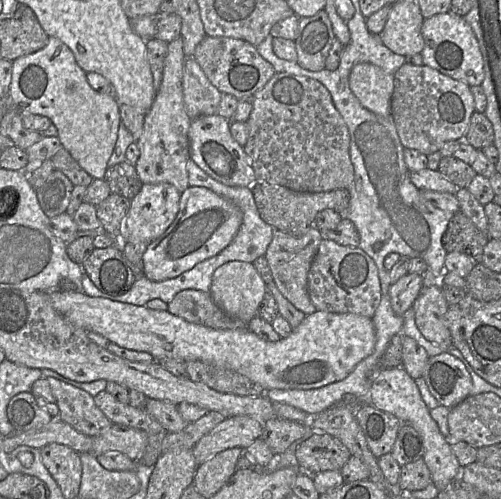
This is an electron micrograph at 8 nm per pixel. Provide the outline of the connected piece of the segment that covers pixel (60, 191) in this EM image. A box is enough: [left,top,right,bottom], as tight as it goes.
[35,170,74,218]

